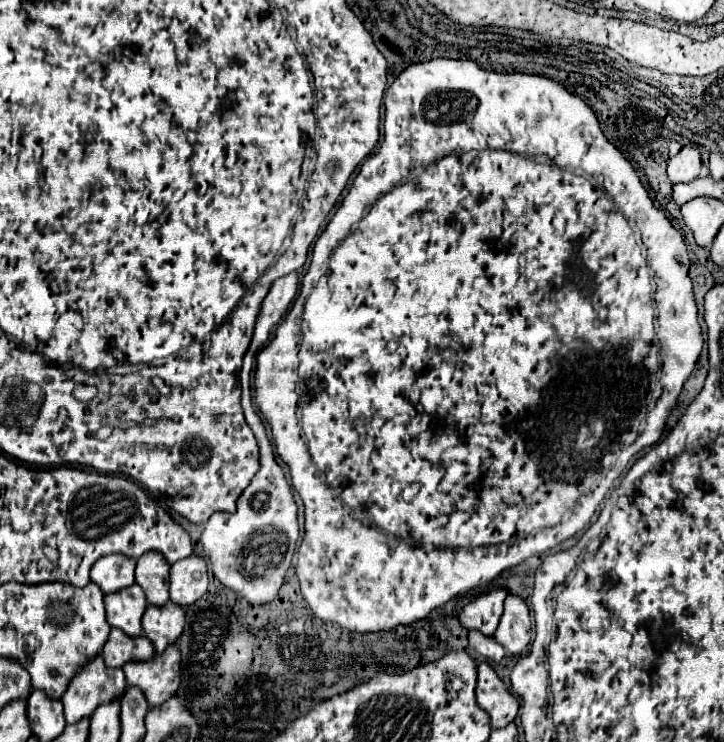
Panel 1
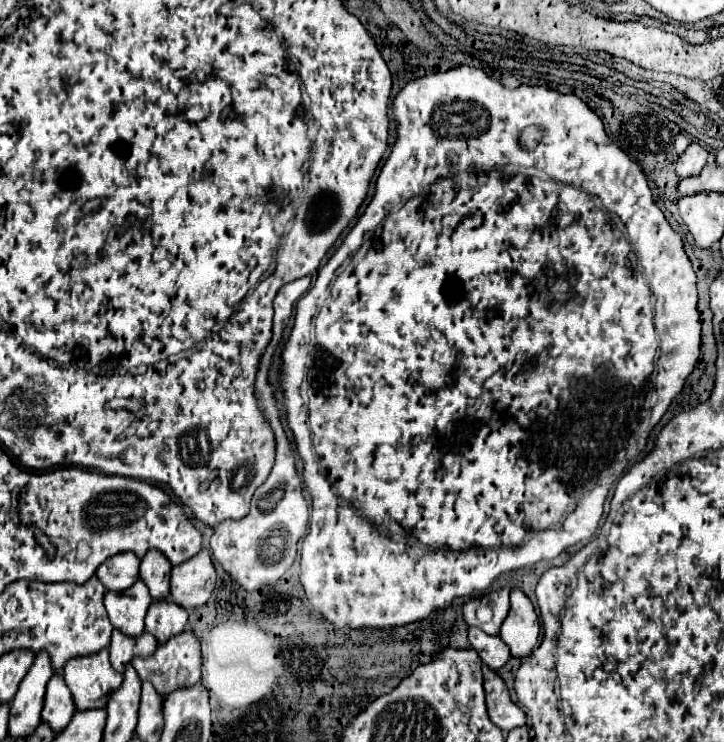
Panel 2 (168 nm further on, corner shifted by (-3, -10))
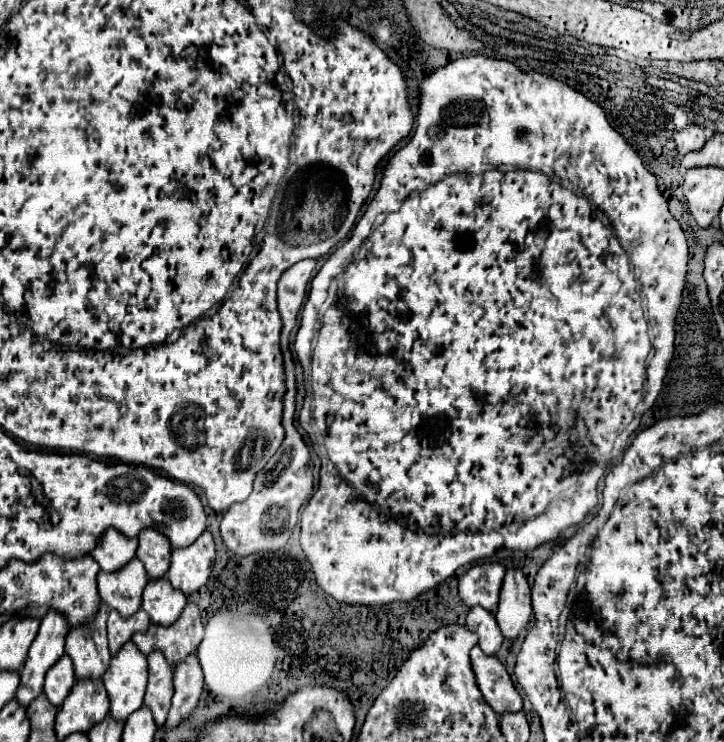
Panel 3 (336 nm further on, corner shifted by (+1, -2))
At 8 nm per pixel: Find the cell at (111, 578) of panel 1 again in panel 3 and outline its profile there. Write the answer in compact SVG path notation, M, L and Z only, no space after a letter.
M106 531L104 539L100 539L100 547L92 551L92 557L102 571L114 573L136 557L136 547L138 539L124 539L124 535L116 531Z

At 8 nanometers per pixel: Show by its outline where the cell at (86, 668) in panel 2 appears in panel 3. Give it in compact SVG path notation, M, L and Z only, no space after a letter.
M100 605L100 615L96 623L80 627L80 631L70 631L66 635L66 655L74 663L74 673L78 681L102 679L110 665L110 651L106 639L106 617L108 605Z

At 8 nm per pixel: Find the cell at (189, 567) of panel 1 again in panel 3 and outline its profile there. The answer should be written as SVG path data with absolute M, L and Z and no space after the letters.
M204 531L190 547L172 551L168 581L184 595L196 593L200 587L206 585L210 577L214 555L214 539L210 531Z

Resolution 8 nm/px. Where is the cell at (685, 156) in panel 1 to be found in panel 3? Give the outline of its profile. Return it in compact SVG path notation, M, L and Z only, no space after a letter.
M688 125L686 129L682 129L680 133L674 133L674 141L678 147L678 153L684 157L690 151L700 151L706 143L702 127L698 125Z

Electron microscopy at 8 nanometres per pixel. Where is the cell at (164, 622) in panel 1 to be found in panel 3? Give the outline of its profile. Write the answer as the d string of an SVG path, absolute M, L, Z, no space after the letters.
M166 577L150 581L142 595L142 609L150 615L152 623L170 627L178 621L186 607L186 595L176 591Z

